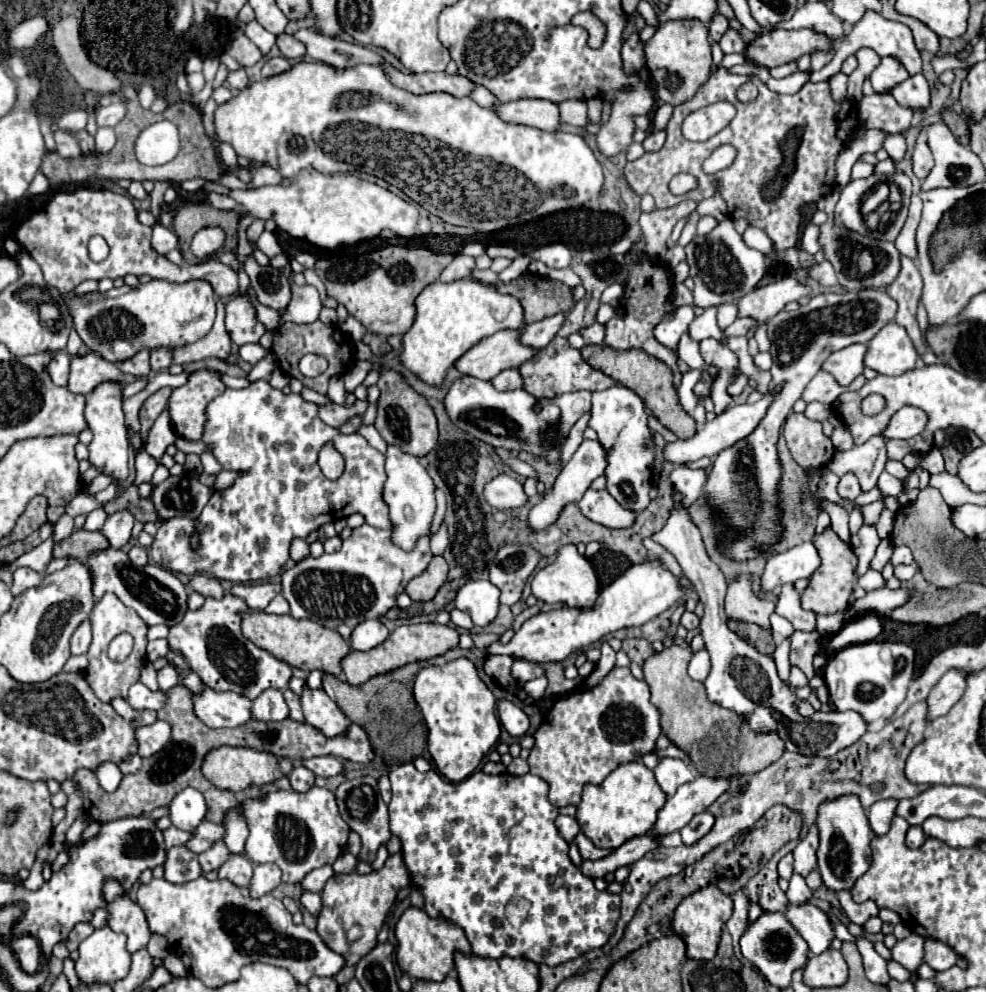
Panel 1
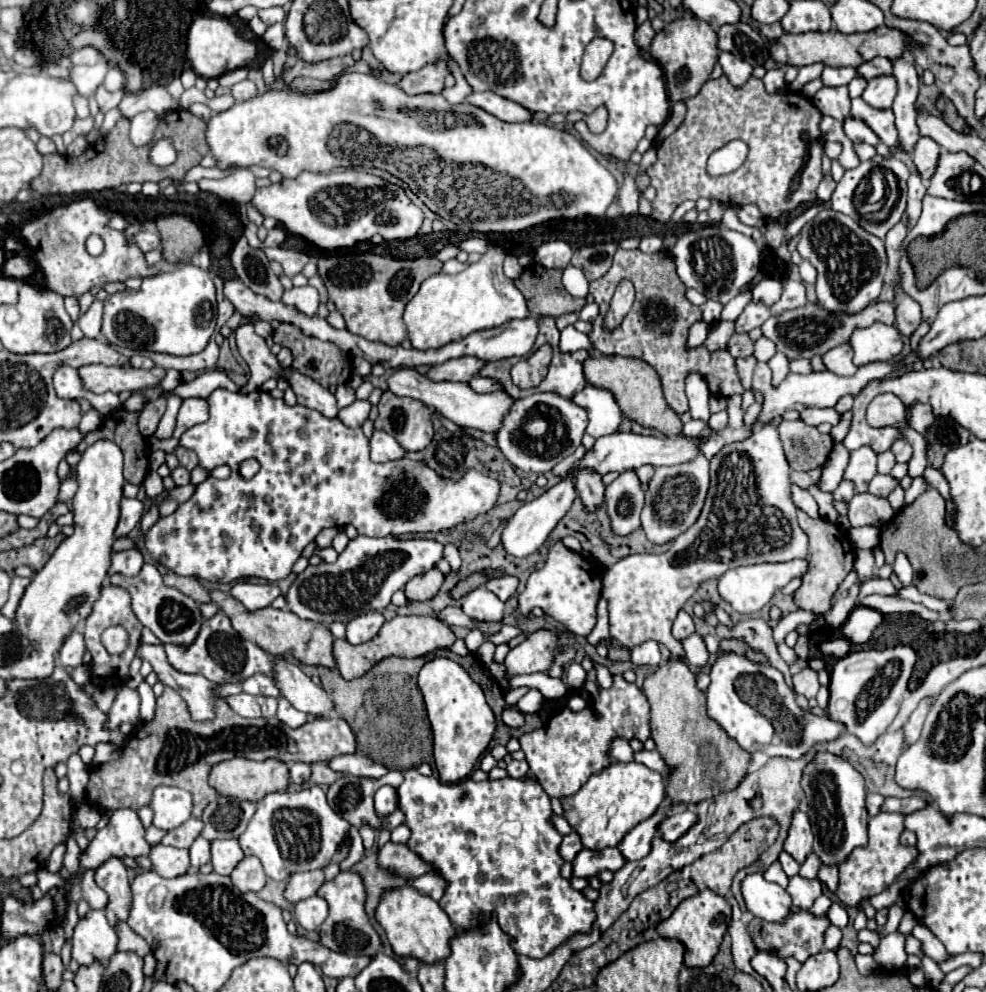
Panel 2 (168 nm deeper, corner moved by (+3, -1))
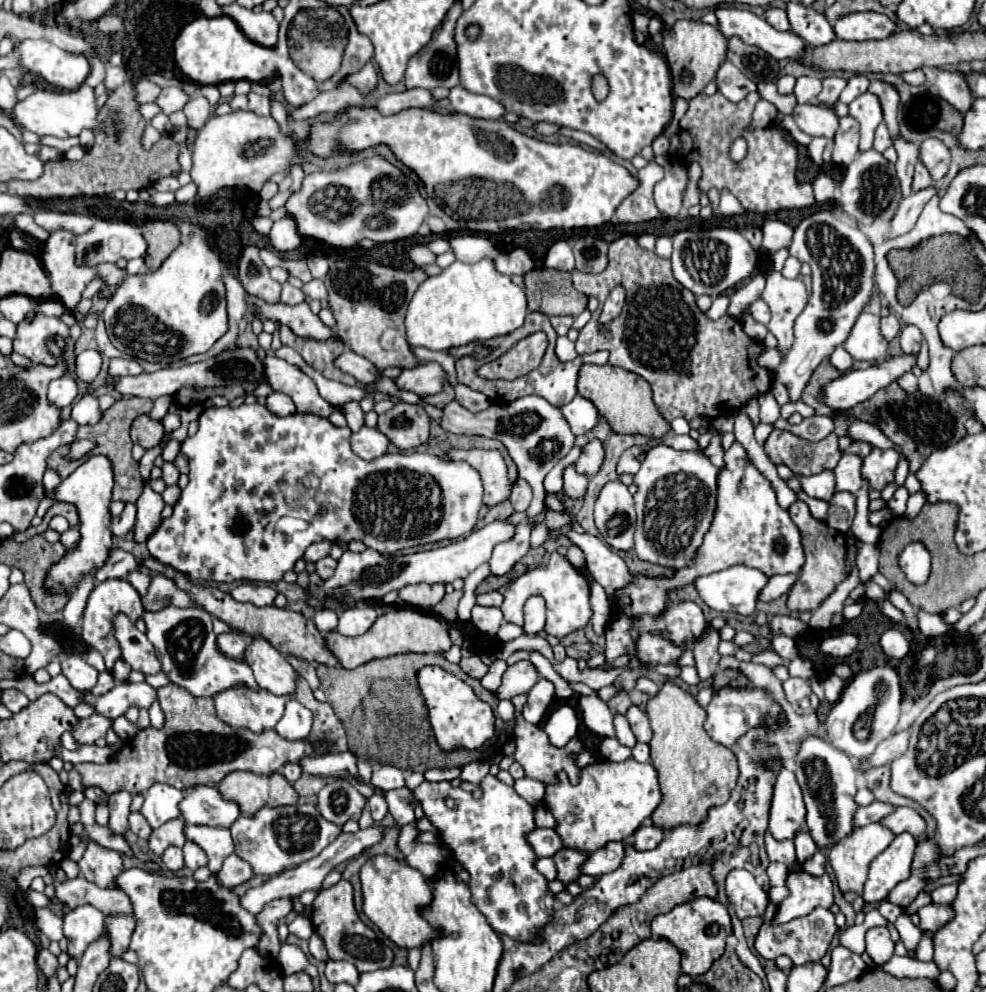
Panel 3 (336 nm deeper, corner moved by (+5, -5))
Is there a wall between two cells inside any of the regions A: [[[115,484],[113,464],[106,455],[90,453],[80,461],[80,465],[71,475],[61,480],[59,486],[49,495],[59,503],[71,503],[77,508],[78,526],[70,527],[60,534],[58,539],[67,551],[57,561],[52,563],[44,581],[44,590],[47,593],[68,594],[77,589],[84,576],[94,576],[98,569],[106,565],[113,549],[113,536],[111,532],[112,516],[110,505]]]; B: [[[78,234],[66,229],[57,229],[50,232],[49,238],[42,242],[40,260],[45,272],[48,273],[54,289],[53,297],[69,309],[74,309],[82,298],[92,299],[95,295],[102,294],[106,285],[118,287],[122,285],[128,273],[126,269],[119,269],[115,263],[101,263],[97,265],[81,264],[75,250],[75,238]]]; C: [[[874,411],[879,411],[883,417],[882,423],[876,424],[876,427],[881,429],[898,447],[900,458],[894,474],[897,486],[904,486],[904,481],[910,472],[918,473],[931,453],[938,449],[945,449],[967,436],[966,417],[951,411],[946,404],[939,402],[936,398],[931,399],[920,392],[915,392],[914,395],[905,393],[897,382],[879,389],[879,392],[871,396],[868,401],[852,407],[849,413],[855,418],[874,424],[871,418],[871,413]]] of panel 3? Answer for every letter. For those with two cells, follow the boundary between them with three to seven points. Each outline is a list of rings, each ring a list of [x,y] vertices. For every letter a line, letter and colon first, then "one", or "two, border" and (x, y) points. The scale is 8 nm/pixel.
A: two, border (78, 527), (78, 540), (67, 548)
B: two, border (105, 285), (97, 276), (82, 291), (82, 297)
C: two, border (898, 450), (908, 461), (908, 469), (910, 471)

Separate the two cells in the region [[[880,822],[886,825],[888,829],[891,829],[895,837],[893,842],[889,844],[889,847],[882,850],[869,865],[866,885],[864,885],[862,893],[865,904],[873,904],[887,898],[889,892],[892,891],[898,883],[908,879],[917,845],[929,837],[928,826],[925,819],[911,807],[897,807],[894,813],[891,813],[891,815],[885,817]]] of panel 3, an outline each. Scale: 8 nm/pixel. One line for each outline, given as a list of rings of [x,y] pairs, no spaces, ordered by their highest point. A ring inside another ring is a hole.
[[[897,807],[894,813],[891,813],[880,822],[891,829],[895,836],[904,832],[910,833],[916,839],[917,844],[929,837],[925,819],[911,807]]]
[[[900,833],[870,863],[862,893],[865,904],[887,898],[898,883],[908,879],[917,845],[916,839],[910,833]]]

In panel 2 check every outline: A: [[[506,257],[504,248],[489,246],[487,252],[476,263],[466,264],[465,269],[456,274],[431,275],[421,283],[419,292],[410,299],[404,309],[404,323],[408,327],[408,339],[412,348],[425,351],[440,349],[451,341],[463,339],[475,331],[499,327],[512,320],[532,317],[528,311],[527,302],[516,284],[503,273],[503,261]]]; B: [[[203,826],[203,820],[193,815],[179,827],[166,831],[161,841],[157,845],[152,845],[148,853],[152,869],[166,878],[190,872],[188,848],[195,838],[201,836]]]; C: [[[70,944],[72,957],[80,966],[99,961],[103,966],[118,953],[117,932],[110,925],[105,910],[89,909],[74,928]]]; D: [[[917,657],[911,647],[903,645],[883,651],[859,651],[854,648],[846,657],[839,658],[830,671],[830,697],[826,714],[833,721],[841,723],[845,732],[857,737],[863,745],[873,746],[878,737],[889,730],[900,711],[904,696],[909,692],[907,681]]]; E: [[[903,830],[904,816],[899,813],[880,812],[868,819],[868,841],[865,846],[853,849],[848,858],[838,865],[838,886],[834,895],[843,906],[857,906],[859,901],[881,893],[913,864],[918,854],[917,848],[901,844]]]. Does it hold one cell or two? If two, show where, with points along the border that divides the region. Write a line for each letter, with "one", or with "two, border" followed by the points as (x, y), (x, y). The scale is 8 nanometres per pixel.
A: one
B: two, border (160, 843), (174, 846), (187, 849)
C: one
D: one
E: one

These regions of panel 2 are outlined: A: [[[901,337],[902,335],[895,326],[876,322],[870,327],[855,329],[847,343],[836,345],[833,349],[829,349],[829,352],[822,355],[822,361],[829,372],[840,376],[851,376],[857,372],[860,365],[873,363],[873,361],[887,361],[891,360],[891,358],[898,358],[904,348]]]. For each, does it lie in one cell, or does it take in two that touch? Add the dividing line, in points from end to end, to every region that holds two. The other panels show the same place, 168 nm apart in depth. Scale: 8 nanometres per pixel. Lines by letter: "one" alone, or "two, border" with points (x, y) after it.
A: two, border (848, 341), (852, 349), (851, 359), (857, 368)

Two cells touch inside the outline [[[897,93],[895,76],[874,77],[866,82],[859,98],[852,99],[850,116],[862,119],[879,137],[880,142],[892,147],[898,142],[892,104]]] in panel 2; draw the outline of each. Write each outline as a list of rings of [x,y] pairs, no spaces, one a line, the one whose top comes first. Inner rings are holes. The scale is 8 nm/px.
[[[889,75],[869,79],[860,97],[873,108],[885,110],[892,108],[896,93],[897,81],[895,76]]]
[[[862,97],[852,99],[849,110],[850,116],[862,119],[865,124],[879,137],[880,142],[892,147],[898,142],[897,128],[895,128],[895,116],[892,108],[879,110],[863,101]]]

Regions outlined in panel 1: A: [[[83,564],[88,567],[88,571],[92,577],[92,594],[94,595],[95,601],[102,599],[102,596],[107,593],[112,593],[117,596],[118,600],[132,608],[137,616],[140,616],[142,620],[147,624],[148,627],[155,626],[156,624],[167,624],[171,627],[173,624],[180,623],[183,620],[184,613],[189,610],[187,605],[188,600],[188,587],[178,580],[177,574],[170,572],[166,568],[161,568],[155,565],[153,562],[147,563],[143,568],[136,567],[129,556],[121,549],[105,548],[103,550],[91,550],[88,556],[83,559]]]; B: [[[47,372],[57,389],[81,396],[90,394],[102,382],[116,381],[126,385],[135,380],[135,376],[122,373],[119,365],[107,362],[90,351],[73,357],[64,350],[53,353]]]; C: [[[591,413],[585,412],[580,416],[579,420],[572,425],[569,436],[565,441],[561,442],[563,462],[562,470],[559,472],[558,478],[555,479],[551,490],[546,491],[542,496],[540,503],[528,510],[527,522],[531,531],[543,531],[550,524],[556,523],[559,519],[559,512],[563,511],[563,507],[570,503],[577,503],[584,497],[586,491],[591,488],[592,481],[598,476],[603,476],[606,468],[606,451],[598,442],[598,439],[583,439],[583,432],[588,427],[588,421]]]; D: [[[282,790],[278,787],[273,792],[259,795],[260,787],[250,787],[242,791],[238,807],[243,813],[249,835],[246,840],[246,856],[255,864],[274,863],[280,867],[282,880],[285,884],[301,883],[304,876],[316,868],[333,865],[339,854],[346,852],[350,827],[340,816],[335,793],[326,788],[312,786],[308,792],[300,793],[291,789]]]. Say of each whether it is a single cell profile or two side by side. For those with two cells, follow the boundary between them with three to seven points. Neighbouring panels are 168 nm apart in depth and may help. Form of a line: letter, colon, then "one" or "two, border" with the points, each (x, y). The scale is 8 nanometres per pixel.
A: one
B: two, border (71, 357), (69, 359), (68, 378), (64, 388)
C: two, border (583, 439), (569, 460), (563, 463)
D: one

